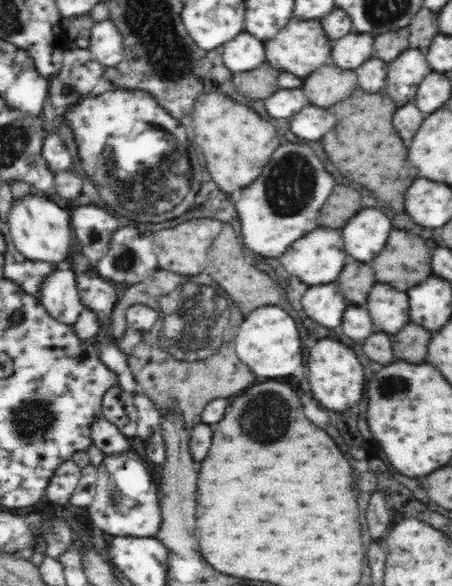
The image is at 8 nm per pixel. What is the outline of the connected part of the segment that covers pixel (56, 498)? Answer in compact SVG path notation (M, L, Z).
M71 459L60 464L45 492L48 501L64 507L70 503L70 496L82 473L83 469Z

